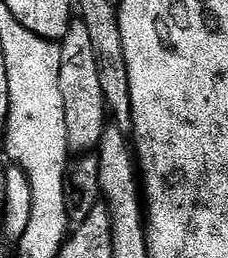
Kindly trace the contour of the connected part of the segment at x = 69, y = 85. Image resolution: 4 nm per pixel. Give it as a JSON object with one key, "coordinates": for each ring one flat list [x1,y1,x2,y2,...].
{"coordinates":[[80,19,72,20,59,42,61,51,61,99,65,103,65,127,67,148,75,155,85,155,96,150,100,137,109,126,109,112,105,94,101,91,100,75,97,72,96,56,88,28]]}

